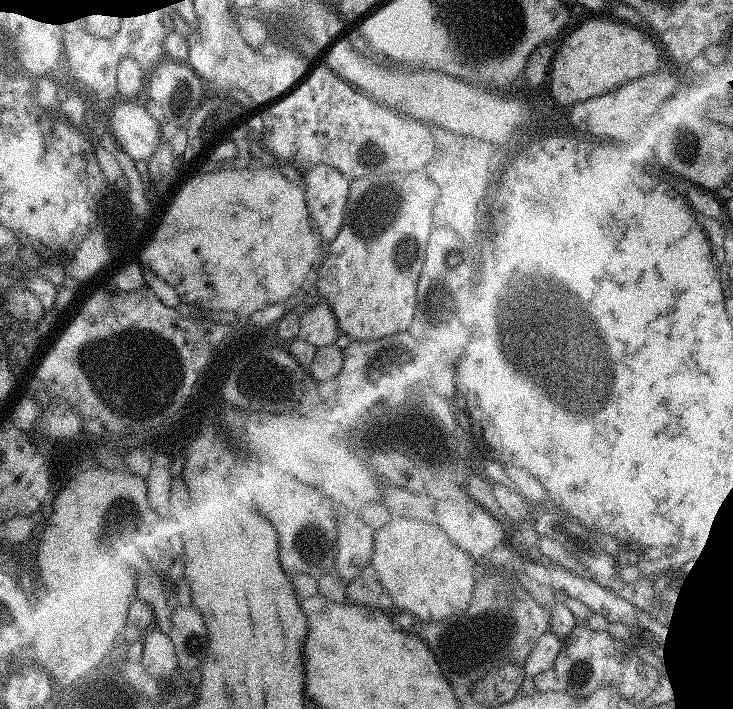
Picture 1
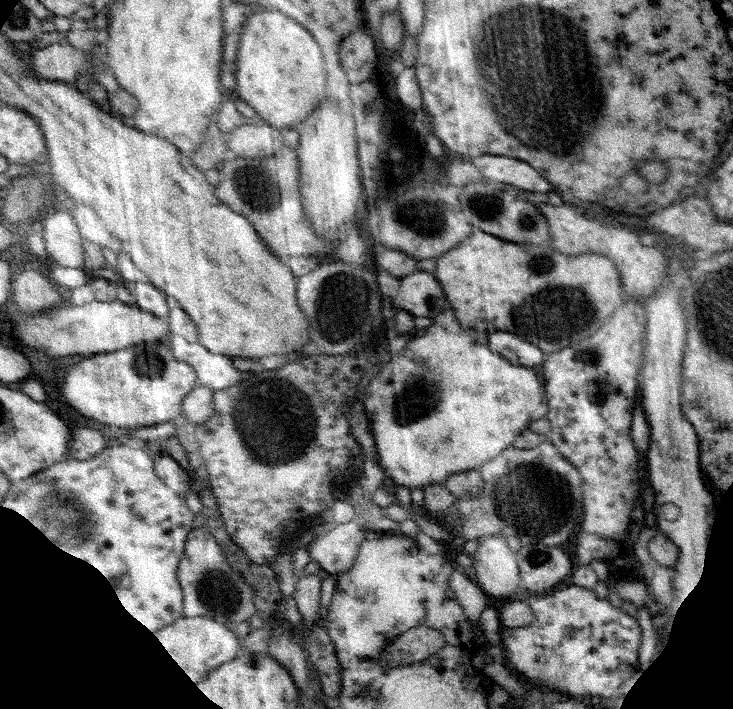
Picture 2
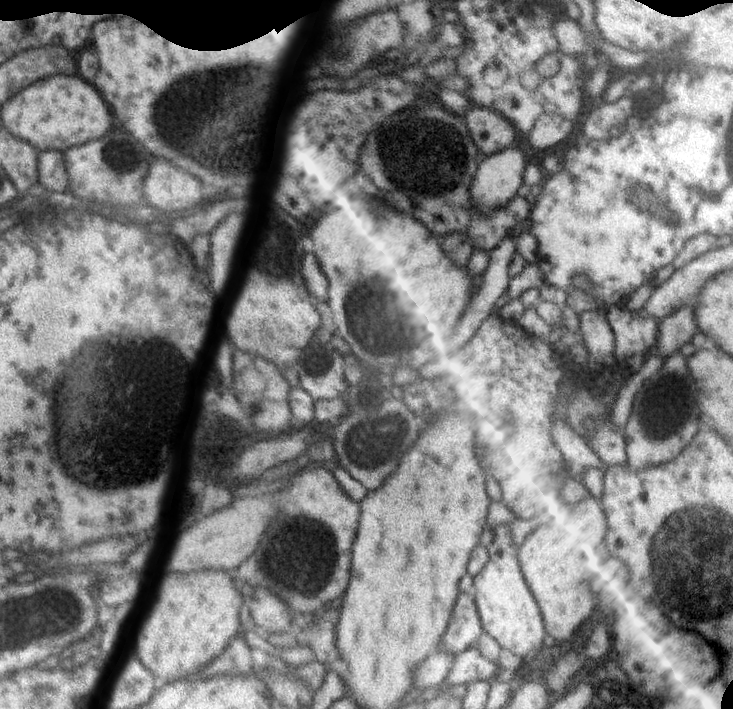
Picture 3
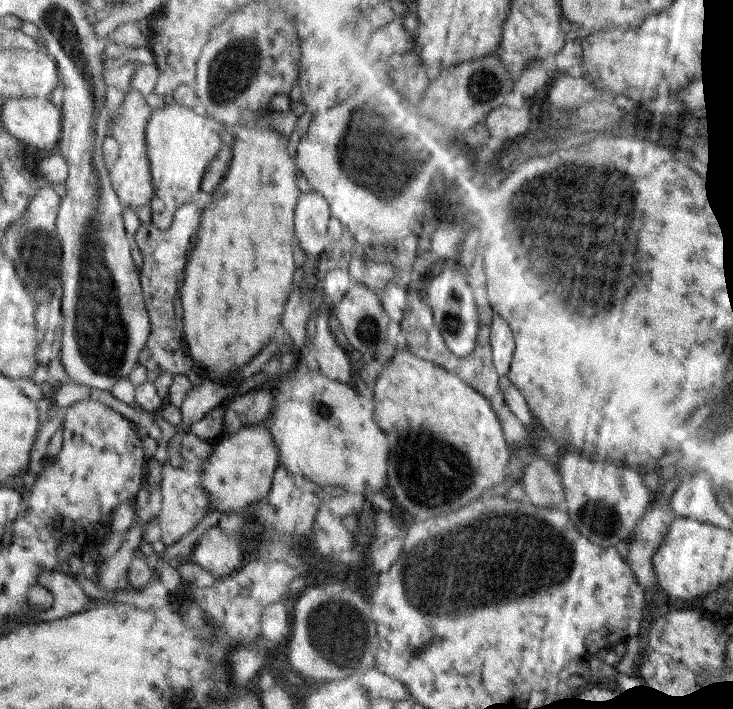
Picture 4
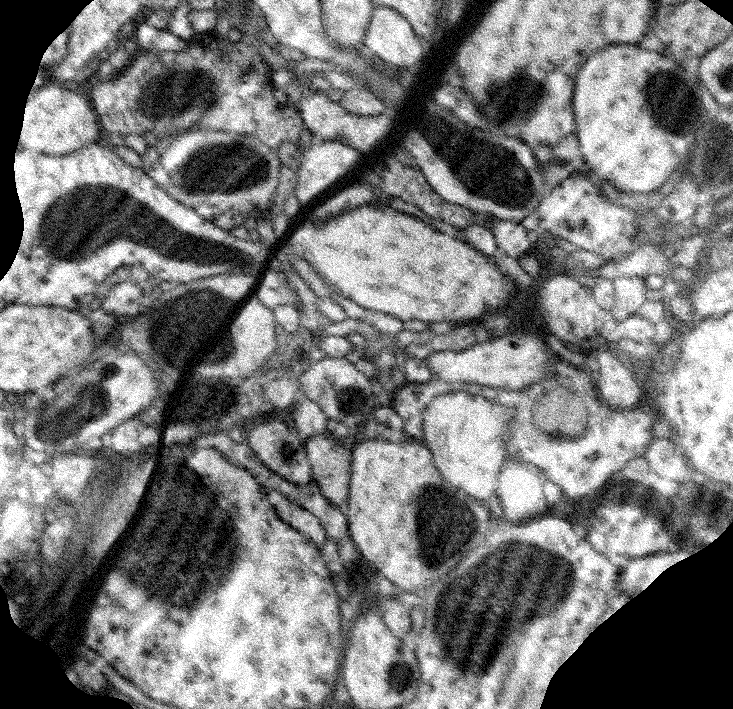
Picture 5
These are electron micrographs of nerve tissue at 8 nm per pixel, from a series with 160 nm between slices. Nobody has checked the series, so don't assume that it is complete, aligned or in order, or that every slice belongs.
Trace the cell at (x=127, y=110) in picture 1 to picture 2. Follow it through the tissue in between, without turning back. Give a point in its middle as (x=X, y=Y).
(x=494, y=569)

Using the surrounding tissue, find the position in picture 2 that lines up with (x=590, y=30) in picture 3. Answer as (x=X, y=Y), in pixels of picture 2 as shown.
(x=570, y=697)

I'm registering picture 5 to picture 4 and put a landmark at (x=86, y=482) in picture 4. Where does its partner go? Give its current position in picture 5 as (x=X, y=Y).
(x=640, y=232)

